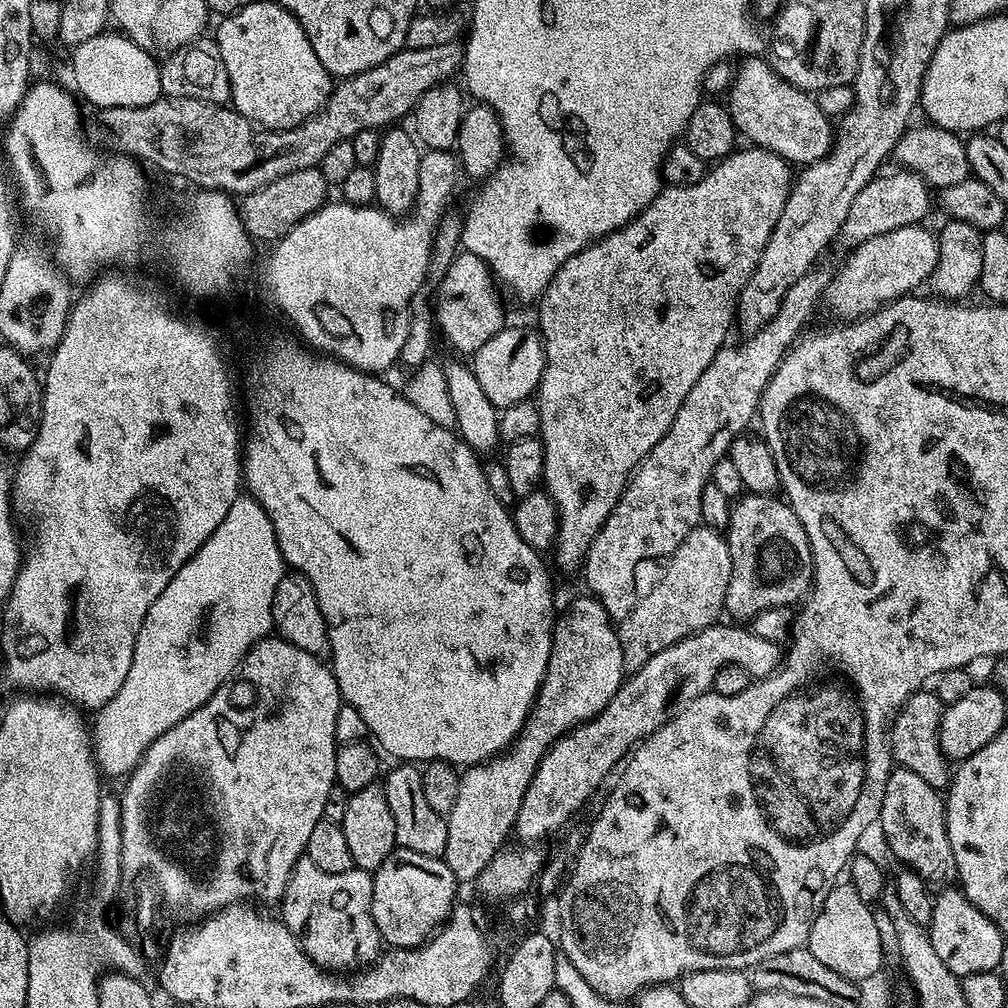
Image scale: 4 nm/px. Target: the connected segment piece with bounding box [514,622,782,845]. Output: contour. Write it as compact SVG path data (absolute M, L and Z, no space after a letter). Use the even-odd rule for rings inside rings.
M714 623L693 636L687 636L658 650L658 654L651 656L641 668L635 669L625 679L614 698L610 698L608 705L597 716L577 728L572 728L562 738L553 742L552 748L538 766L526 792L526 798L522 800L522 806L518 810L514 836L520 844L535 845L537 842L544 842L540 840L546 839L551 832L558 831L599 790L600 783L608 775L613 775L612 767L616 763L619 765L629 755L630 750L635 749L646 737L654 735L670 719L670 714L675 713L681 706L712 691L712 683L718 670L726 666L742 666L742 670L746 670L754 678L759 678L769 676L780 667L782 648L777 641L758 638L758 634L754 634L751 627L724 623Z

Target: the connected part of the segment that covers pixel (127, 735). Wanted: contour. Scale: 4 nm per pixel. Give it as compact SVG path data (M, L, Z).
M237 495L234 506L230 506L230 510L226 510L226 518L222 518L222 522L218 522L218 530L214 530L214 534L210 534L208 541L184 563L182 570L178 570L178 574L174 574L174 578L170 578L170 586L166 586L166 590L162 590L162 594L158 594L158 598L154 598L154 606L150 606L150 610L142 622L142 630L138 630L138 638L134 642L134 658L130 658L130 670L126 673L126 682L122 682L122 690L118 690L118 694L114 694L114 698L110 698L110 702L106 702L106 706L102 706L95 713L96 725L93 723L90 728L92 755L96 758L97 768L105 777L120 776L119 778L127 778L139 766L145 750L159 736L166 734L166 730L178 726L178 722L182 722L182 718L194 714L194 710L198 710L204 705L227 680L235 677L236 669L244 661L245 654L259 640L265 639L273 631L272 603L274 602L278 582L284 575L286 575L284 555L280 552L280 547L276 541L276 531L266 514L266 510L262 510L262 506L253 496Z

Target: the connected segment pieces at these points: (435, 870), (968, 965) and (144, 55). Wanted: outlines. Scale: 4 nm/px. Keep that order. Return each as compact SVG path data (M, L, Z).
M399 846L393 848L386 862L382 862L382 866L376 869L372 877L372 917L374 926L378 926L380 931L381 941L392 948L416 948L419 944L424 944L431 936L436 935L441 924L451 915L458 900L456 888L458 882L450 866L446 866L441 857L418 854Z
M948 886L941 892L944 893L933 899L932 917L926 925L929 938L934 944L935 953L938 954L939 958L942 958L947 969L958 977L978 974L979 972L997 971L1002 958L1002 950L1006 947L1005 933L1000 932L998 926L994 922L990 922L990 918L986 918L986 914L982 914L982 910L978 910L978 906L974 906L974 902L970 902L970 898L966 898L959 887Z
M105 30L94 38L86 38L86 42L71 49L70 55L72 80L77 88L75 91L81 97L84 95L90 103L97 104L97 109L118 106L141 108L161 99L160 64L157 57L142 50L142 46L138 46L119 31Z

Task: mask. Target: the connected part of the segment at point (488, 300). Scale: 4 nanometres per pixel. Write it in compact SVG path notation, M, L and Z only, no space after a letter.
M461 251L453 258L442 284L434 295L435 327L439 335L448 339L448 344L456 352L471 354L478 351L494 334L498 334L506 326L504 308L500 305L500 296L496 293L497 281L494 279L488 265L483 264L478 257L466 251Z

